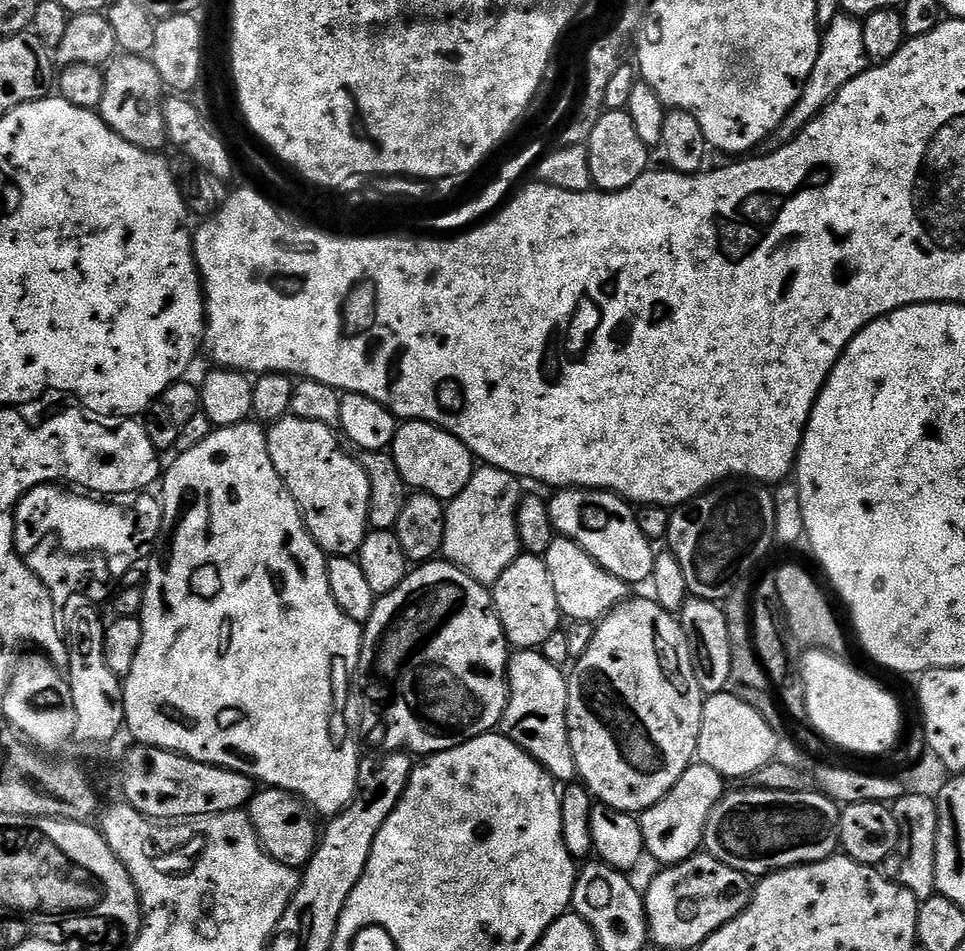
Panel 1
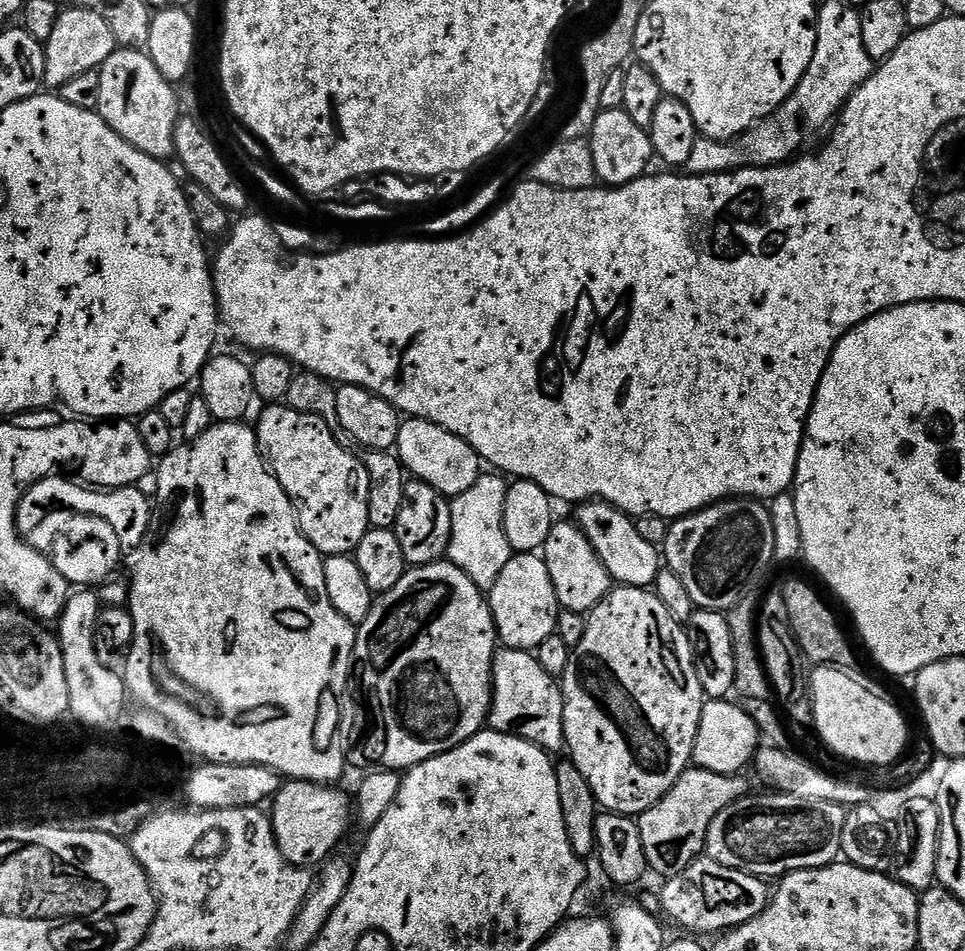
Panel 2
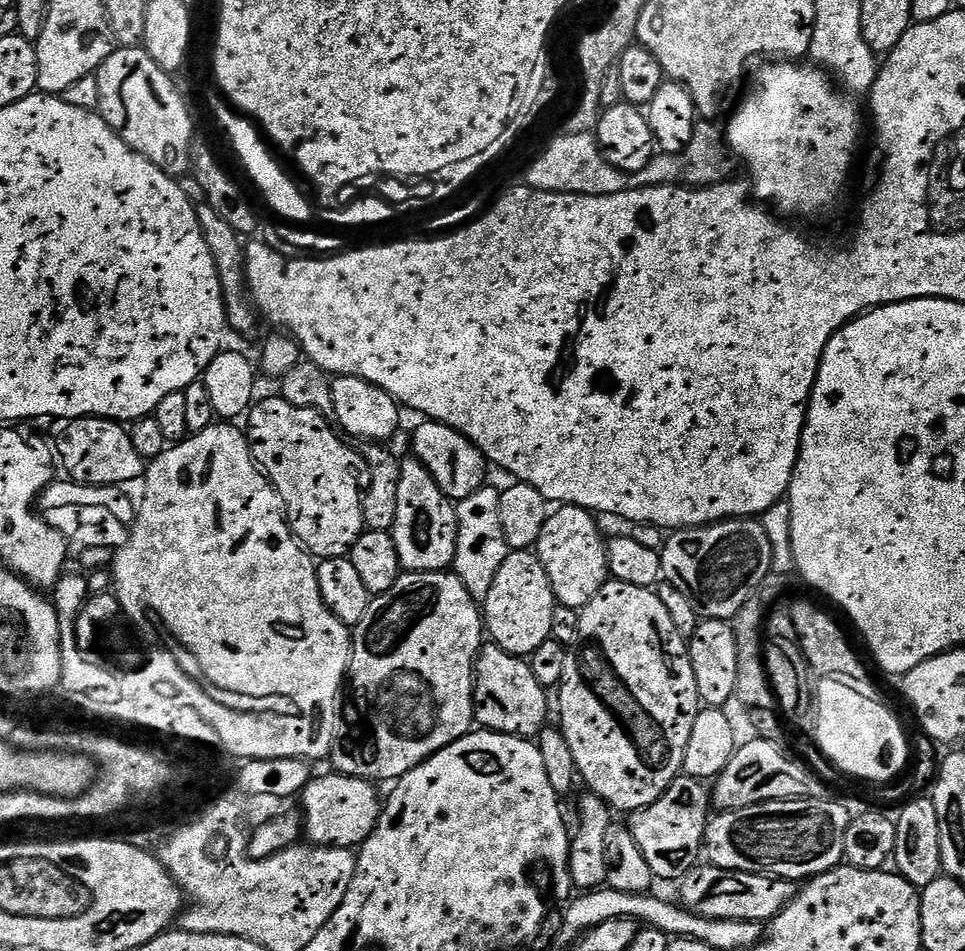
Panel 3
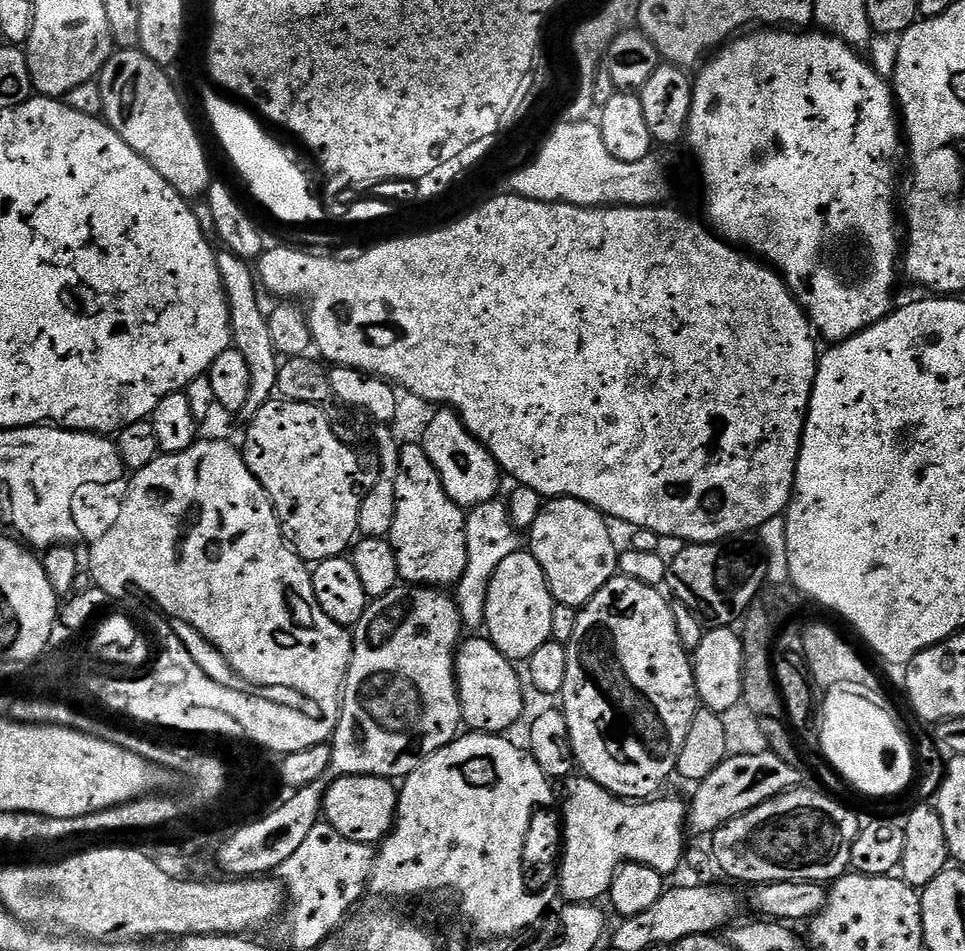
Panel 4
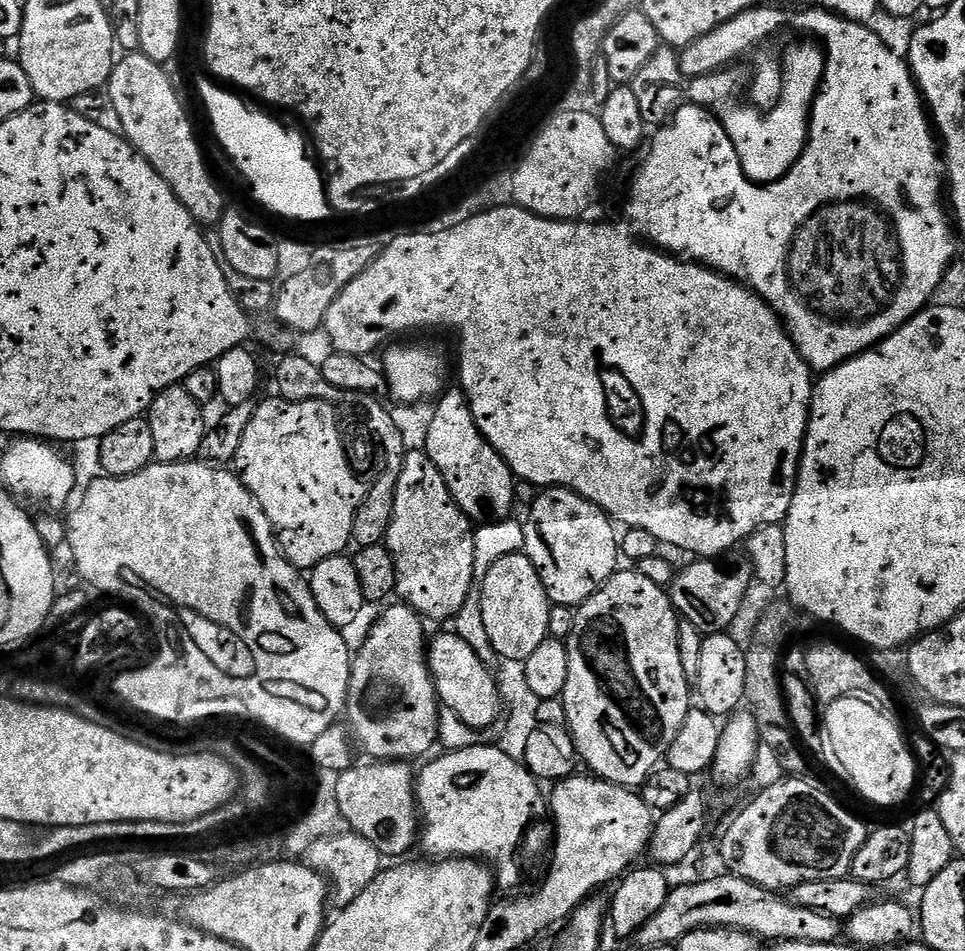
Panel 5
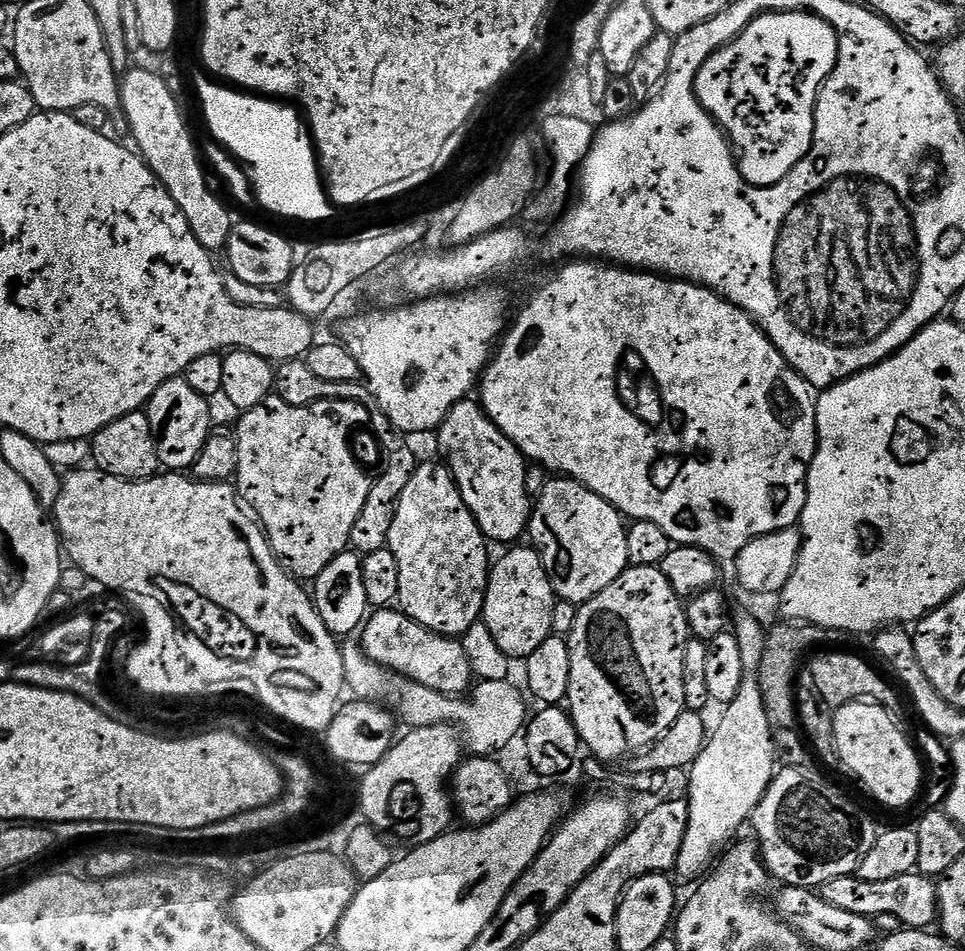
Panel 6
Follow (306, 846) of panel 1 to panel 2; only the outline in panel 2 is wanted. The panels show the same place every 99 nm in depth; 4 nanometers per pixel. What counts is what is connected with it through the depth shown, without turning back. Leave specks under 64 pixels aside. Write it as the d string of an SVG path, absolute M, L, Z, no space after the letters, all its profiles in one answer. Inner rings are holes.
M288 780L287 782L281 783L280 788L276 791L276 795L272 797L270 801L270 823L272 826L272 833L276 836L276 845L278 850L282 850L282 858L286 858L286 862L293 864L295 868L307 868L309 870L315 869L317 866L323 865L325 861L333 855L332 852L340 843L344 840L344 835L348 832L348 823L353 823L354 820L354 804L344 792L339 792L339 787L336 786L325 786L323 784L311 784L308 780Z

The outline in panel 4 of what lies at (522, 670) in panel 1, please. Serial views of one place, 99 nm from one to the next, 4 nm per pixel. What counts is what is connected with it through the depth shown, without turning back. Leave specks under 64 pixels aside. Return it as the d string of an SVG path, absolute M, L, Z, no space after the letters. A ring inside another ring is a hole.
M476 634L473 640L465 639L456 654L456 688L460 691L460 709L464 715L463 723L469 724L472 732L504 734L517 723L521 723L523 714L523 686L516 665L492 645L492 641Z

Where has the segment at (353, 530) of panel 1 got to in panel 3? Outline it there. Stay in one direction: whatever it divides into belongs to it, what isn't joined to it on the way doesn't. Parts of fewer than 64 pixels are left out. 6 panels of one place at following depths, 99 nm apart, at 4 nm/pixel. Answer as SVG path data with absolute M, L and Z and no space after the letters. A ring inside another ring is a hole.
M278 394L262 400L247 413L246 435L260 471L282 498L288 525L313 557L320 560L347 557L366 530L364 489L368 483L368 463L313 408L290 406Z

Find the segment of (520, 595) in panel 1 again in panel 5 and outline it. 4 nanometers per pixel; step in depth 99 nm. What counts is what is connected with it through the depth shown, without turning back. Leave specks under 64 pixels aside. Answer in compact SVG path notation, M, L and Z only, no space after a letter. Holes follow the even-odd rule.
M511 552L509 556L502 557L498 562L491 564L483 573L482 584L484 589L480 592L478 603L482 610L482 622L486 622L486 632L490 634L492 649L499 659L514 659L525 661L544 645L544 641L549 639L548 627L552 624L552 611L554 605L548 599L548 592L544 589L544 580L540 576L538 564L528 557L524 552Z

